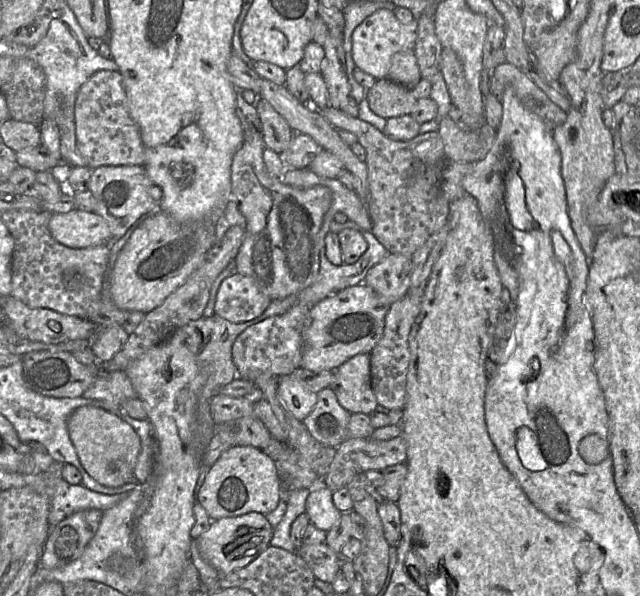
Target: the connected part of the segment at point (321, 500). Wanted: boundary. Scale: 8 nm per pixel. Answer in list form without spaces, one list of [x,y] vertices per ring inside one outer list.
[[[321,487],[311,492],[306,500],[305,513],[310,523],[323,531],[329,531],[342,514],[335,507],[332,494],[329,488]]]

